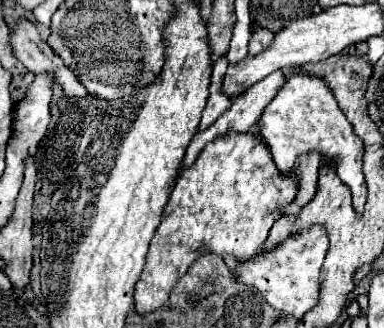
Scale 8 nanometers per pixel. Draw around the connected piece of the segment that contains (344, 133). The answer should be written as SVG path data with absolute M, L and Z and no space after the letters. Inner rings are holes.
M293 75L279 89L275 99L263 109L259 121L259 135L267 141L273 161L279 171L291 171L297 165L301 153L319 151L323 161L337 159L337 175L353 193L353 207L363 211L367 199L367 185L363 177L363 139L355 135L353 125L345 119L345 113L337 105L337 99L325 79L315 75Z

